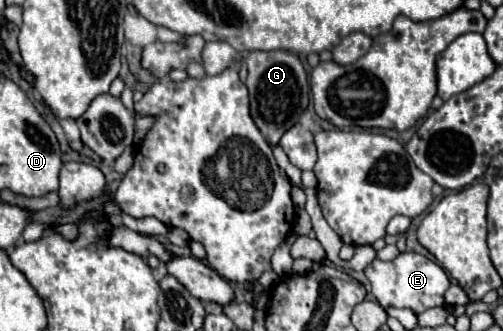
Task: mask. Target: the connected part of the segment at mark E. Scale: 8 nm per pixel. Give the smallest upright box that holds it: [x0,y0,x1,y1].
[364,252,450,314]

